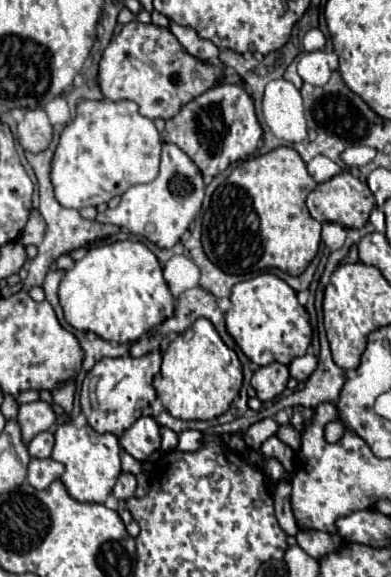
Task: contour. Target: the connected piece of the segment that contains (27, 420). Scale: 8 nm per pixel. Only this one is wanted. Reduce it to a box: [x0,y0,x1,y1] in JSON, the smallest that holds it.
[16,400,56,444]

